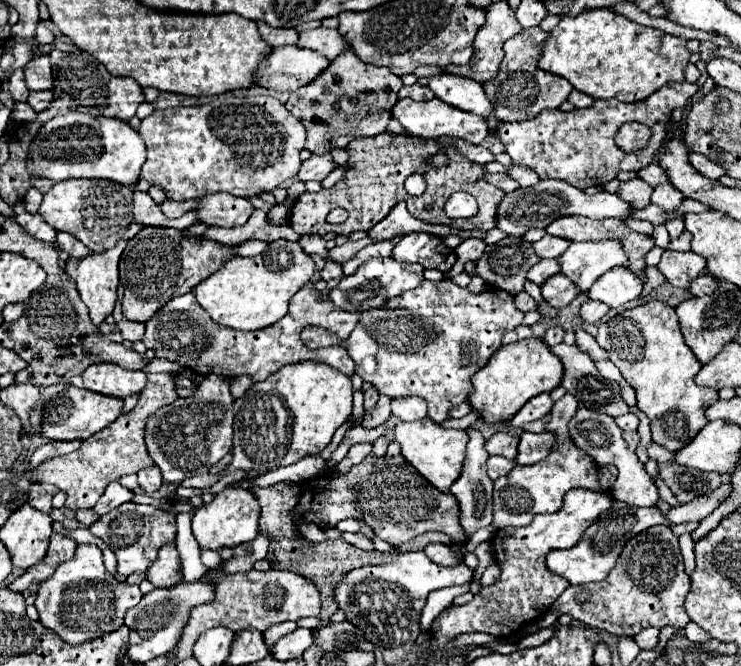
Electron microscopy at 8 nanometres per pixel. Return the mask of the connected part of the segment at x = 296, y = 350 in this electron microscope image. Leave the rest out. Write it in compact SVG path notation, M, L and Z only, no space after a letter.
M308 282L294 294L294 298L290 300L290 312L286 314L286 318L282 318L282 322L268 326L266 330L252 330L252 332L242 332L212 322L206 310L198 304L196 296L188 292L172 298L162 310L158 310L158 314L154 314L146 322L146 332L142 342L146 348L156 352L156 358L176 362L182 368L190 368L192 372L202 376L218 374L224 378L236 378L240 374L246 374L252 380L262 380L286 364L296 364L306 360L324 362L340 370L342 374L352 376L356 366L346 348L332 346L332 348L310 350L302 344L300 334L306 326L312 324L326 328L328 332L336 334L342 342L346 342L358 322L360 322L360 314L350 314L334 306L334 302L328 296L326 298L320 296L320 292L314 288L312 282Z

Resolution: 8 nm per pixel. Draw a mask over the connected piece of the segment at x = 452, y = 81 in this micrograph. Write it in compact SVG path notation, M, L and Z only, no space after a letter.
M442 72L438 76L428 78L428 88L440 100L444 100L452 106L458 106L462 110L470 110L472 114L488 118L492 112L490 100L486 98L482 86L478 82L474 82L472 78Z

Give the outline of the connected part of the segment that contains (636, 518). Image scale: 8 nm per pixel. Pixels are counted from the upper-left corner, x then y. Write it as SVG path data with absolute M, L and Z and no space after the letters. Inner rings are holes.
M614 500L614 504L604 514L600 514L600 518L584 532L584 536L580 538L580 542L576 546L572 546L568 550L550 550L546 556L546 566L550 572L566 578L572 586L600 582L614 568L620 550L624 548L624 544L630 538L634 538L638 532L642 532L650 526L664 524L664 522L666 522L666 518L662 518L662 514L656 506L634 508L634 506L626 506L618 500Z

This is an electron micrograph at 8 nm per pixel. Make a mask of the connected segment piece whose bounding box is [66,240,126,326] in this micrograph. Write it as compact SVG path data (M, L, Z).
M118 240L116 246L110 248L110 250L90 252L82 260L70 258L66 262L66 272L78 284L80 298L88 306L90 318L92 318L92 322L96 326L100 326L100 322L104 322L104 318L108 314L112 314L112 310L114 310L114 304L116 304L116 288L118 288L118 282L120 282L120 278L118 278L118 260L120 260L120 254L122 254L124 246L126 246L126 240Z

